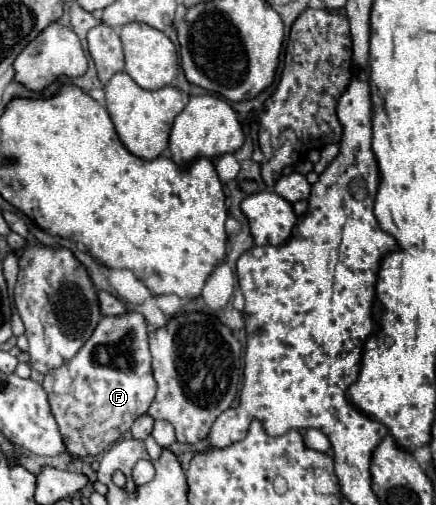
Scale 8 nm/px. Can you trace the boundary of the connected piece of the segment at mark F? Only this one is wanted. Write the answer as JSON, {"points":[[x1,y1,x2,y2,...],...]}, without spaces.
{"points":[[125,312,119,316,103,316,95,332,91,334,91,338,85,342,85,346,67,364,45,374,43,388,49,396,51,412,59,424,67,452,75,458,97,456,105,452,111,444,115,444,129,432,131,424,141,414,147,412,157,392,157,384,151,372,151,354,149,354,149,344,147,344,145,318,137,312]]}

